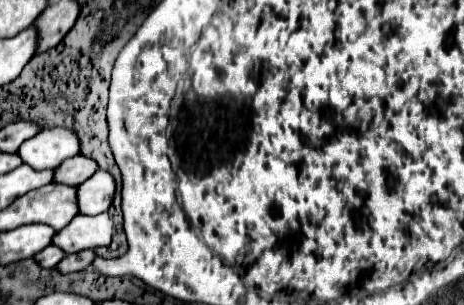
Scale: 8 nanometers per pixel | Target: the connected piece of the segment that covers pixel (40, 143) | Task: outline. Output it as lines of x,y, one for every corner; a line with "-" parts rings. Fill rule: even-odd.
65,128
41,130
33,138
25,140
17,150
23,164
33,170
51,170
63,160
79,154
79,138
75,132

